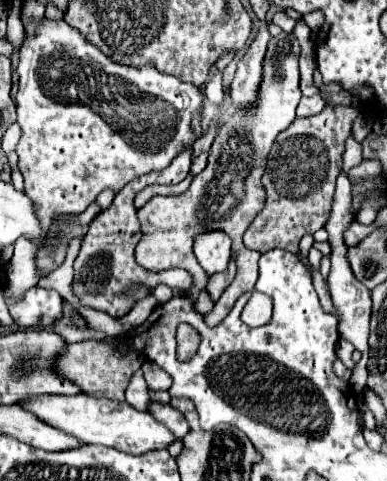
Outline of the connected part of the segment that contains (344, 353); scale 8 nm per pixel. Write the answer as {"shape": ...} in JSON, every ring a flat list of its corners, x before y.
{"shape":[[341,339,339,343,337,343,337,357,343,361,343,365,345,367,349,367,349,369,353,369,355,367,355,363,351,361,351,353,355,351,355,347,351,347,351,343,349,341,345,341,345,339]]}

